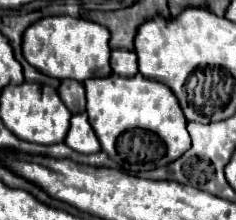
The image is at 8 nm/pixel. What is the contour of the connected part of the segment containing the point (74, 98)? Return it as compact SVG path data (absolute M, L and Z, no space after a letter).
M64 79L58 87L60 99L66 103L66 107L72 113L84 113L86 111L86 97L84 97L84 85L74 79Z

